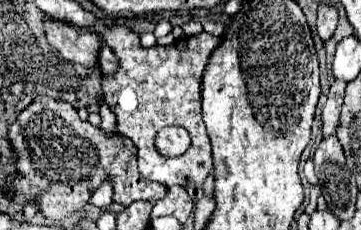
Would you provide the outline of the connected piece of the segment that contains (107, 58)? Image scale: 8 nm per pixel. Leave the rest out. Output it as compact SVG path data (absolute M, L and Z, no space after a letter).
M101 46L99 52L99 68L103 70L103 74L115 74L115 70L119 70L119 60L115 60L115 54L109 46Z

